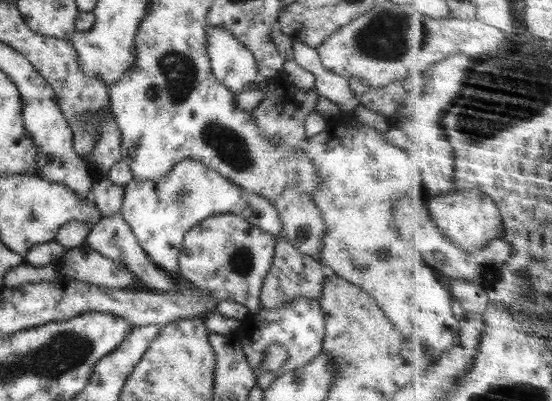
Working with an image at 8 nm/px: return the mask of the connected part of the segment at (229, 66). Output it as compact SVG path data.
M208 26L205 42L217 82L231 92L247 92L261 82L262 76L253 53L238 42L229 30L221 26Z

